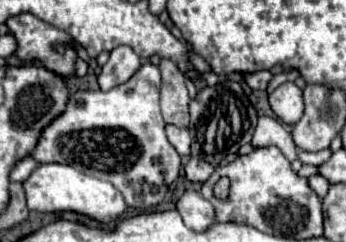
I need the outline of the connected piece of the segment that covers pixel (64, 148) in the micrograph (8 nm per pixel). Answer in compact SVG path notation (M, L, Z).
M145 62L121 86L115 86L107 92L81 90L71 94L65 112L61 112L55 120L51 120L51 126L47 126L47 130L41 130L39 142L29 156L35 158L37 162L69 164L83 174L111 182L123 194L123 200L131 208L149 208L159 204L165 198L173 180L177 178L181 166L181 156L173 150L173 146L167 142L165 136L165 120L159 110L159 86L161 86L159 68L153 66L151 62Z

